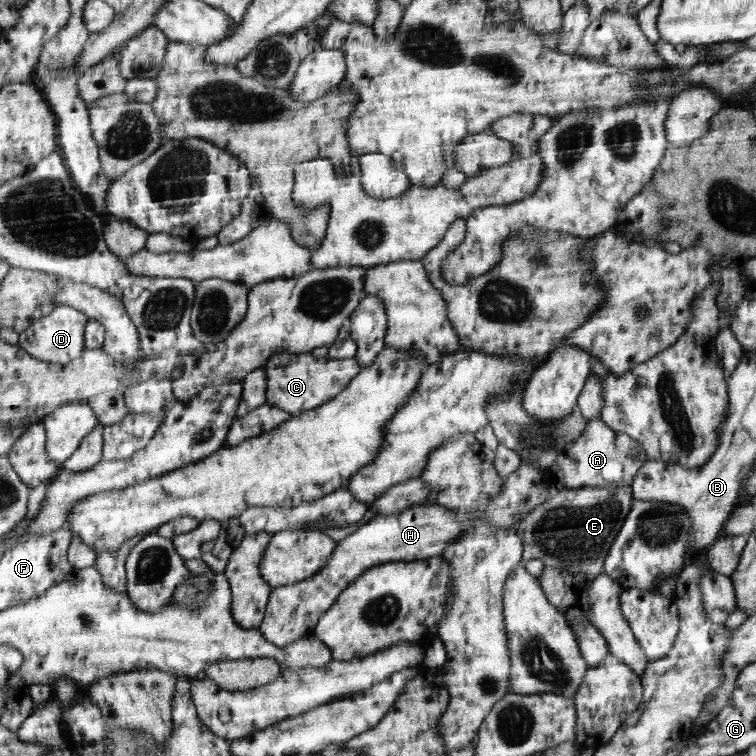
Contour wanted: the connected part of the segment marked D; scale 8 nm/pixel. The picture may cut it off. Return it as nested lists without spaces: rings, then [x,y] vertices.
[[[60,306],[48,316],[34,321],[19,334],[18,345],[23,346],[34,358],[44,362],[66,365],[82,356],[86,350],[85,330],[90,318],[70,306]]]

